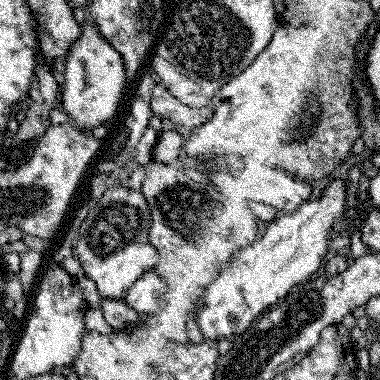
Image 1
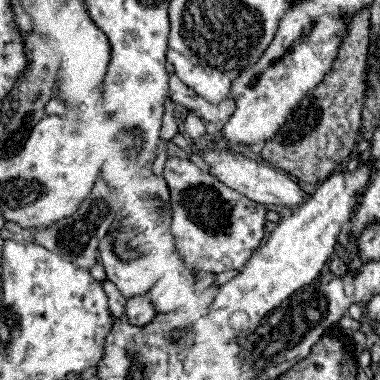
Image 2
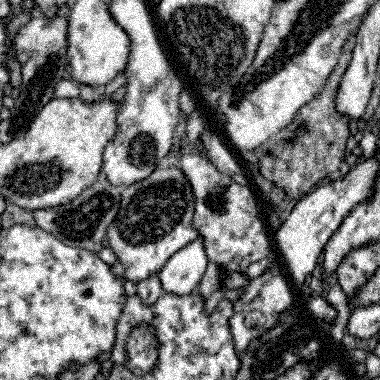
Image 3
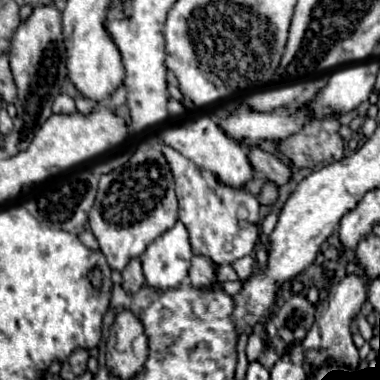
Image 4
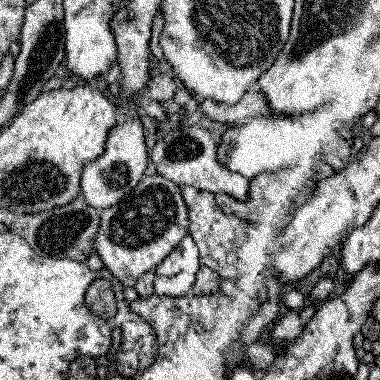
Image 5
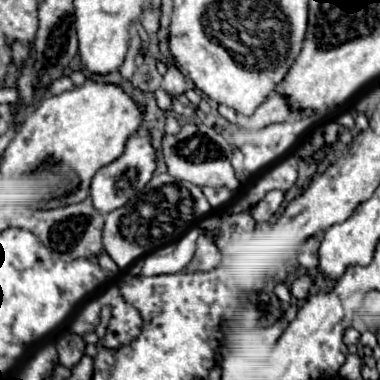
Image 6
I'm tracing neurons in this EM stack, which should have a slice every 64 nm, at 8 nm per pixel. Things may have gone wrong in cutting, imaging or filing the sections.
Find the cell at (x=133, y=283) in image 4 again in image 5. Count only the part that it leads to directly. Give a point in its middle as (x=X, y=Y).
(x=145, y=288)

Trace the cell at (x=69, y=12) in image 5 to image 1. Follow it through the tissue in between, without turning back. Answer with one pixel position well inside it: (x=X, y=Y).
(x=94, y=73)

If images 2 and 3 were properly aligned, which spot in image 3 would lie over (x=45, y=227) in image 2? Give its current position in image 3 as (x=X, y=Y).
(x=51, y=215)

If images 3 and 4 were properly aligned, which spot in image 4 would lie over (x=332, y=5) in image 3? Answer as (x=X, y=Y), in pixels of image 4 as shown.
(x=349, y=10)

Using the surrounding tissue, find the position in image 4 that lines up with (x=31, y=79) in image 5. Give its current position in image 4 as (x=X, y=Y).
(x=38, y=88)

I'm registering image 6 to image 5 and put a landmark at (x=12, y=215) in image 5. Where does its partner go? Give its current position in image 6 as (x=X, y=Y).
(x=23, y=215)

